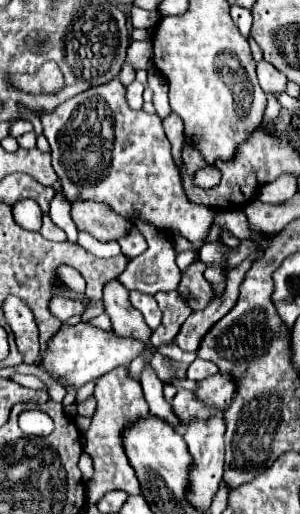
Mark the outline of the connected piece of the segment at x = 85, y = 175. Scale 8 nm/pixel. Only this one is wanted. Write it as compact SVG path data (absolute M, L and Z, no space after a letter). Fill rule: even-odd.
M114 78L112 82L100 84L100 86L94 86L94 88L86 90L86 92L82 92L82 94L78 94L78 96L66 100L66 102L60 104L52 114L42 114L40 120L42 120L42 126L44 126L44 136L48 138L50 148L52 148L52 166L54 166L58 178L62 180L62 190L64 190L64 194L66 194L66 198L68 198L70 202L74 202L74 200L96 200L96 202L104 202L104 204L108 204L114 212L118 212L120 216L124 216L124 218L128 218L128 220L132 220L134 214L140 214L144 220L156 224L162 232L164 232L164 230L166 230L166 232L180 232L180 234L182 234L184 238L188 238L196 248L202 246L204 238L206 238L208 232L210 232L210 224L212 224L214 212L212 212L210 206L190 204L190 202L186 200L184 190L182 190L182 182L180 182L180 174L178 174L178 168L176 168L176 164L174 164L174 160L172 160L170 142L168 142L166 134L164 134L160 116L148 114L148 112L144 112L144 110L132 110L132 108L128 106L128 100L126 100L126 86L124 86L118 78Z

